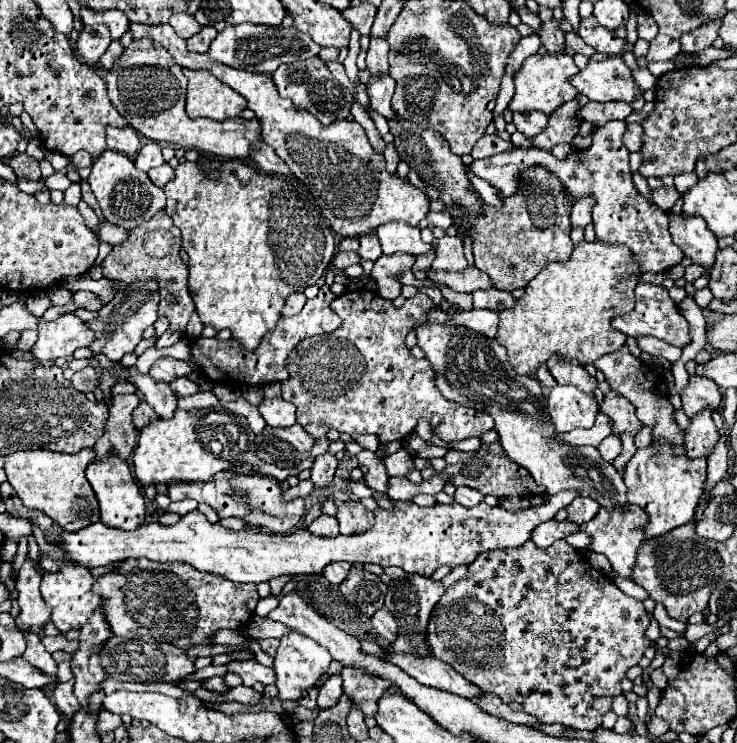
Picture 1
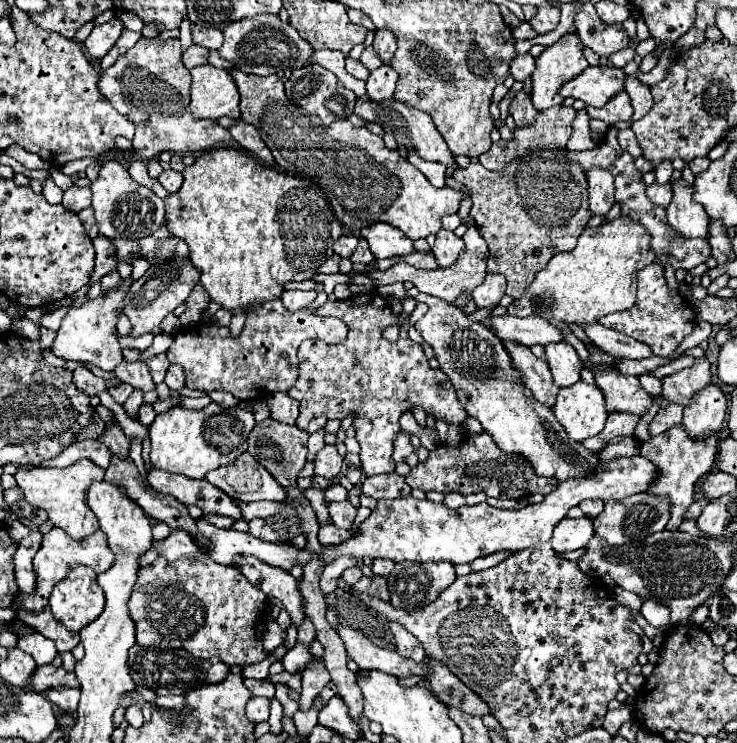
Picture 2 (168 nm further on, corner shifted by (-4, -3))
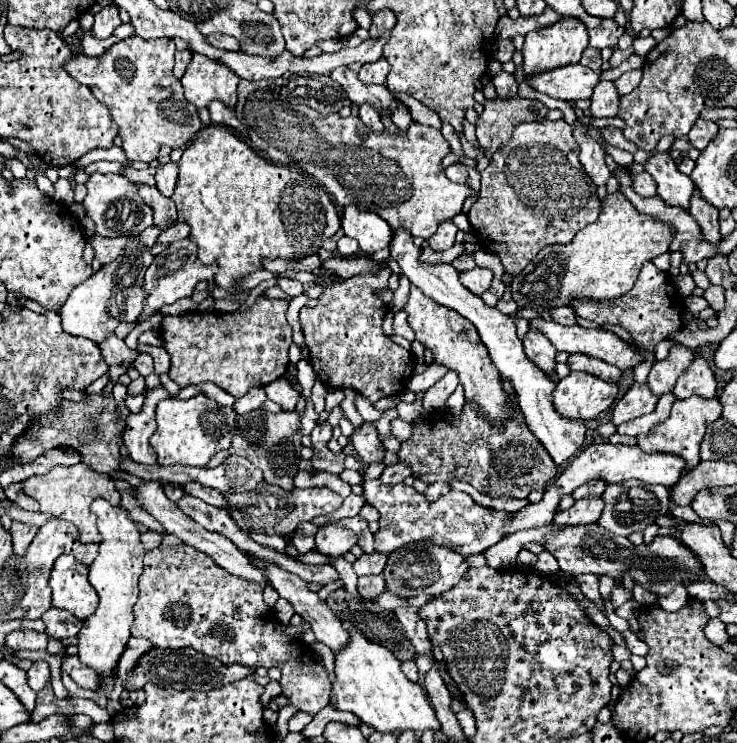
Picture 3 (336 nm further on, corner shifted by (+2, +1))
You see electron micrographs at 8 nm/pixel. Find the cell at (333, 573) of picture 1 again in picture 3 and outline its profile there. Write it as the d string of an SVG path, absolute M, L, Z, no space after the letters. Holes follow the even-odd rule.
M371 553L371 555L361 555L355 563L353 563L353 569L355 573L361 577L361 575L379 575L385 567L385 561L387 561L387 555L385 553Z

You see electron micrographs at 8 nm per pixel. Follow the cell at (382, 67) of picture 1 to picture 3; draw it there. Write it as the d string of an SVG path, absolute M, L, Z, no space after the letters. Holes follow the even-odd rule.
M381 9L377 13L373 13L373 25L369 29L371 37L381 37L381 33L385 33L385 29L393 29L395 27L395 13L391 9Z

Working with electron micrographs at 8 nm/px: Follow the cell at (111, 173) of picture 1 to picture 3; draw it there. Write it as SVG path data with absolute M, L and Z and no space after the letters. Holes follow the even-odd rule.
M93 173L87 181L87 197L83 199L85 213L95 221L97 235L101 237L129 237L139 235L147 227L153 225L153 211L141 201L137 193L137 185L127 181L121 173L101 175Z

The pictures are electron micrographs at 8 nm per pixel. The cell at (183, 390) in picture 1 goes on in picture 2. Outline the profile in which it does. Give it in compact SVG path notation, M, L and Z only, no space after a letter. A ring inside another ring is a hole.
M171 365L167 369L167 377L165 377L165 383L171 391L181 391L185 387L185 375L183 375L183 369L179 369L179 365Z

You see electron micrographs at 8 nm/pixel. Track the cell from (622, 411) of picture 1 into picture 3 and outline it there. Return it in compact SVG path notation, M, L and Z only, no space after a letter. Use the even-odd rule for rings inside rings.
M573 353L567 359L567 365L571 371L587 371L587 373L595 373L597 377L605 377L607 381L619 381L621 379L621 371L613 369L611 365L605 365L603 361L597 361L595 357L583 355L583 353Z

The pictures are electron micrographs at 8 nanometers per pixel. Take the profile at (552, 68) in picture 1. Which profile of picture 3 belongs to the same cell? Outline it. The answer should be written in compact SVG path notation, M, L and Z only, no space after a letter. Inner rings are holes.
M561 17L557 23L537 31L537 33L527 33L525 35L525 45L523 45L523 69L525 75L533 73L533 71L547 71L547 69L555 69L561 65L571 65L571 63L579 63L583 49L589 45L587 39L587 27L585 23L581 23L577 17Z

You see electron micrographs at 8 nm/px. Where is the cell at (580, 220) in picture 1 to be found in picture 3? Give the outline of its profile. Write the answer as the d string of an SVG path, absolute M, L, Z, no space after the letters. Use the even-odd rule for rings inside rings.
M577 121L573 125L573 139L579 145L579 161L585 167L587 175L597 183L597 185L607 185L607 179L611 177L611 171L605 165L605 149L589 137L587 125Z

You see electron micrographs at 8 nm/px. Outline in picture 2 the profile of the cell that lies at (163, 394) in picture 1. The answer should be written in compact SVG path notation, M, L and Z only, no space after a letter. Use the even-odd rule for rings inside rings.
M123 361L119 365L119 369L115 369L117 379L121 379L123 383L129 383L133 389L141 389L141 391L155 391L155 381L147 369L145 363L137 361L137 363L127 363Z

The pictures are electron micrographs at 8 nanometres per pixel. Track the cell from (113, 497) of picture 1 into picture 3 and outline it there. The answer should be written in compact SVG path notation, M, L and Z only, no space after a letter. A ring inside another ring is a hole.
M97 499L91 505L93 513L97 515L97 527L103 537L99 543L99 555L91 563L89 581L95 587L99 595L99 607L97 611L83 623L81 635L79 635L79 661L91 669L95 669L101 675L101 691L107 695L113 689L115 681L115 665L117 657L125 651L127 639L131 637L131 625L133 625L133 605L139 597L137 581L141 577L143 569L143 555L145 547L139 541L139 529L133 525L133 521L127 519L127 513L119 507L111 507L109 501Z

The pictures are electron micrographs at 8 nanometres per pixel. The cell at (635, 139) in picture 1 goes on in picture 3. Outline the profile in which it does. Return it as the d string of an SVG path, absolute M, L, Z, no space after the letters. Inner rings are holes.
M605 127L605 129L601 129L601 137L603 137L605 143L609 143L617 149L623 149L623 151L629 151L629 153L637 151L637 145L633 145L631 141L625 141L625 137L621 137L621 129Z

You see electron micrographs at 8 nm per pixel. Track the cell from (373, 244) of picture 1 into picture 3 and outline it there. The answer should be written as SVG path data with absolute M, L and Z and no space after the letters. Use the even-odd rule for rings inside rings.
M341 237L337 241L337 251L339 251L341 257L353 257L359 251L359 245L351 237Z

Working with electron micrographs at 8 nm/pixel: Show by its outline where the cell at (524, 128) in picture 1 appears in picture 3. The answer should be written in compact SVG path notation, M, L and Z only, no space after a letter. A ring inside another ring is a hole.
M507 71L495 73L491 81L493 81L493 85L495 85L499 97L511 97L511 95L517 95L517 83L515 83L515 77L509 75Z

